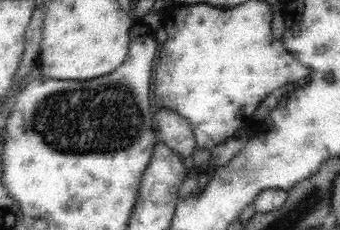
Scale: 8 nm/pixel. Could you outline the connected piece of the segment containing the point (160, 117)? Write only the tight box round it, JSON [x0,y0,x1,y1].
[153,108,198,158]

